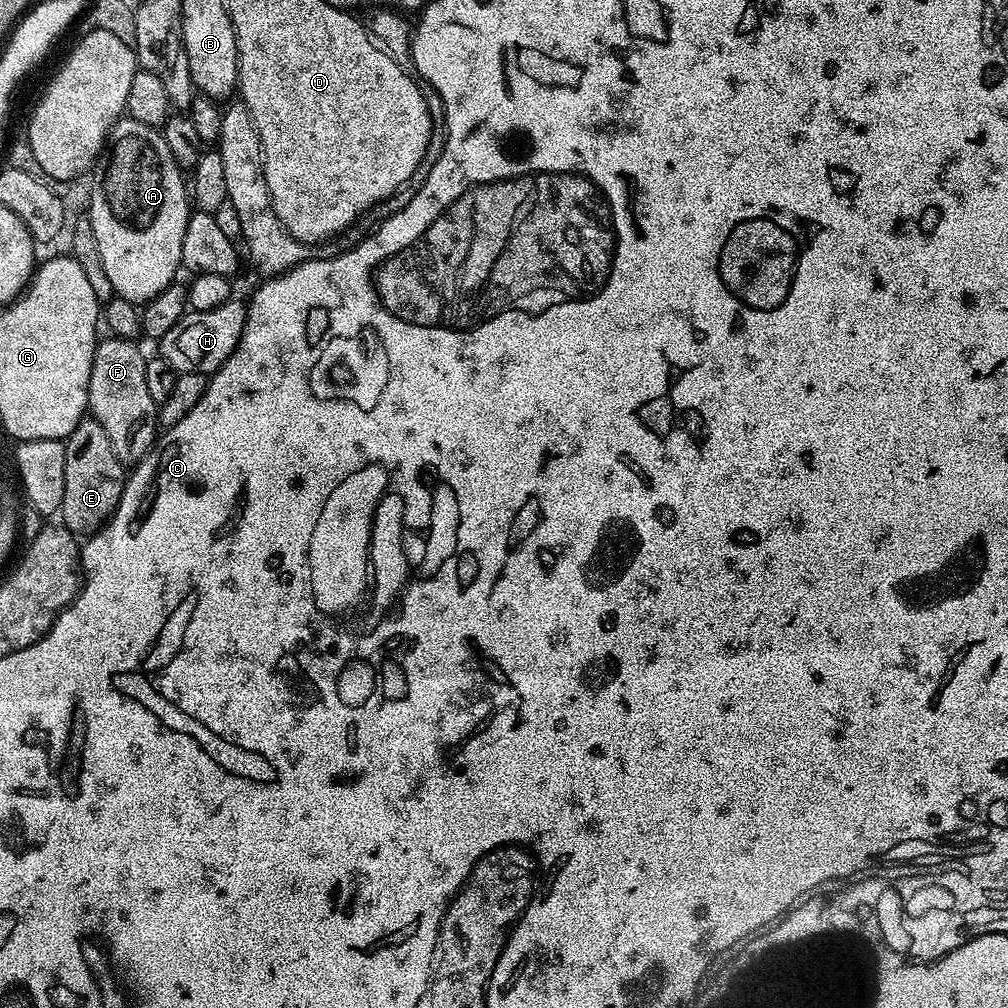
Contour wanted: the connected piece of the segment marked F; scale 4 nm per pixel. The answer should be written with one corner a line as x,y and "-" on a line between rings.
109,335
109,340
101,339
94,350
94,362
90,366
90,382
88,383
88,406
91,417
102,423
106,434
110,435
111,448
119,459
132,464
143,459
145,453
155,444
156,428
158,429
158,404
150,398
150,390
146,390
146,356
140,353
138,343

